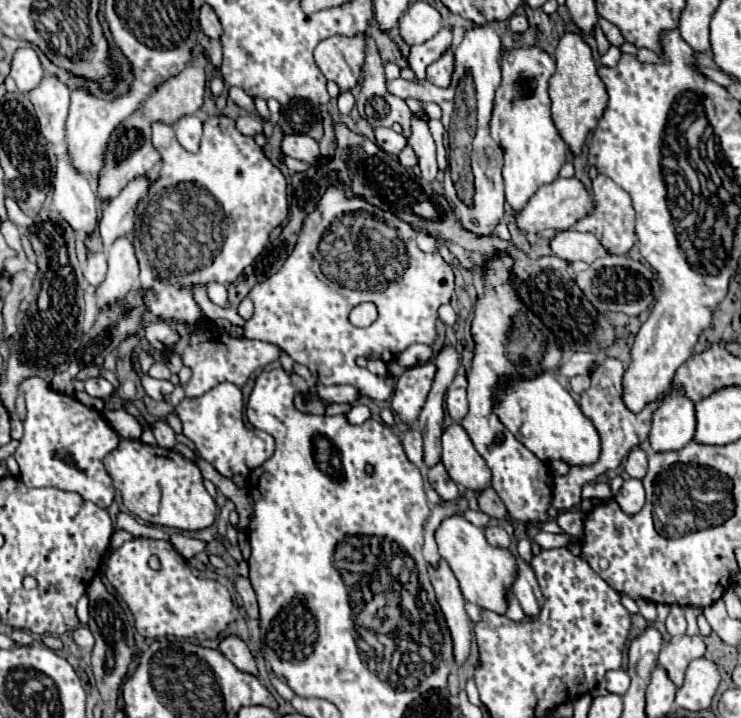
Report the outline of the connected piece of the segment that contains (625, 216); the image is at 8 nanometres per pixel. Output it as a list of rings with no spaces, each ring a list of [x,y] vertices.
[[[599,174],[595,180],[593,180],[593,188],[591,188],[593,196],[595,196],[595,210],[583,218],[581,222],[575,224],[575,230],[579,232],[591,232],[595,234],[603,246],[607,246],[607,250],[611,254],[627,254],[627,250],[635,244],[635,210],[631,206],[631,198],[627,196],[627,192],[617,186],[611,178]]]

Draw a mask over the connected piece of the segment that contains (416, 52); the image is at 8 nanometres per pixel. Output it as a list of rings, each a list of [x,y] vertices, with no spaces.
[[[443,28],[439,30],[431,40],[419,44],[419,46],[411,46],[407,62],[409,68],[415,72],[417,80],[425,78],[425,70],[431,62],[435,62],[435,58],[439,58],[439,54],[443,54],[443,50],[447,50],[447,46],[451,46],[451,30]]]

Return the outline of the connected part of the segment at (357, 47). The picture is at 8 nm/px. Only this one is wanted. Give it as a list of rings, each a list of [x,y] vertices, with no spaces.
[[[355,34],[349,38],[347,36],[331,36],[317,44],[315,62],[327,80],[333,80],[341,88],[341,92],[347,92],[361,80],[361,68],[365,64],[365,50],[367,50],[365,34]]]

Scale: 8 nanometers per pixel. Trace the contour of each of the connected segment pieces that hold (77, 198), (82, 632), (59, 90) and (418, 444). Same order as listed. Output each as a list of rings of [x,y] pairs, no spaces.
[[[59,158],[57,162],[53,208],[69,222],[75,234],[93,234],[99,216],[97,196],[93,194],[89,180],[71,170],[67,158]]]
[[[79,626],[79,628],[73,632],[73,638],[75,638],[77,646],[81,646],[81,648],[85,648],[85,650],[91,650],[91,648],[93,648],[93,644],[95,644],[93,634],[89,632],[89,628],[87,628],[87,626]]]
[[[45,76],[43,82],[29,94],[39,120],[41,134],[59,144],[65,140],[65,120],[69,110],[69,90],[55,76]]]
[[[409,430],[405,434],[405,438],[403,438],[403,448],[405,448],[407,458],[415,466],[423,468],[423,436],[419,432],[415,432],[415,430]]]

